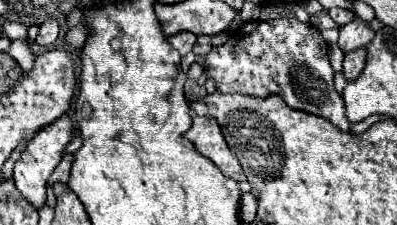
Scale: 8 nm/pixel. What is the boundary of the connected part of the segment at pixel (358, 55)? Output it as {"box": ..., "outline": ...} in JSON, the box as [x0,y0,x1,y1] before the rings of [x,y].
{"box":[342,48,366,82],"outline":[[[360,48],[360,50],[354,50],[350,54],[344,56],[344,68],[342,68],[342,74],[346,76],[348,82],[356,80],[360,76],[360,72],[364,70],[364,62],[366,62],[366,50]]]}

